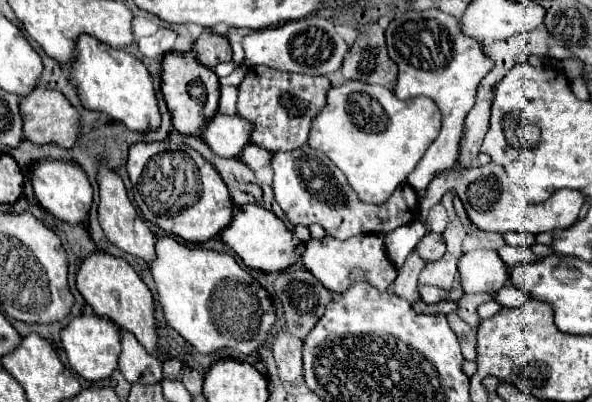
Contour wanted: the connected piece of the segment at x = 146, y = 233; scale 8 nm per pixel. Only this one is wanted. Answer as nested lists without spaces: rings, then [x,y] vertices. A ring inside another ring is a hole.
[[[98,165],[98,187],[100,187],[100,205],[98,205],[98,219],[100,225],[108,237],[108,241],[112,241],[118,249],[136,255],[140,259],[144,259],[146,263],[150,263],[154,259],[154,235],[148,229],[148,225],[138,217],[136,209],[132,207],[132,203],[128,201],[126,195],[126,187],[124,181],[120,179],[120,175],[116,171],[112,171],[110,167],[100,167]]]

